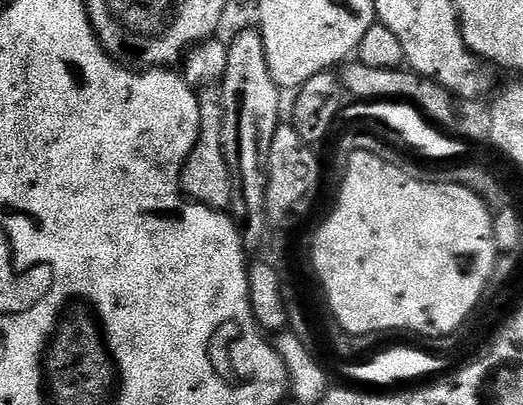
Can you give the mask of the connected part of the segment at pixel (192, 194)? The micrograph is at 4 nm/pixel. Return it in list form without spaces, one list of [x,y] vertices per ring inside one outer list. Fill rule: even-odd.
[[[219,87],[199,89],[200,97],[200,129],[198,142],[194,142],[194,150],[186,158],[180,171],[180,190],[187,199],[205,204],[207,208],[228,210],[232,207],[232,179],[230,166],[224,153],[224,101]]]

